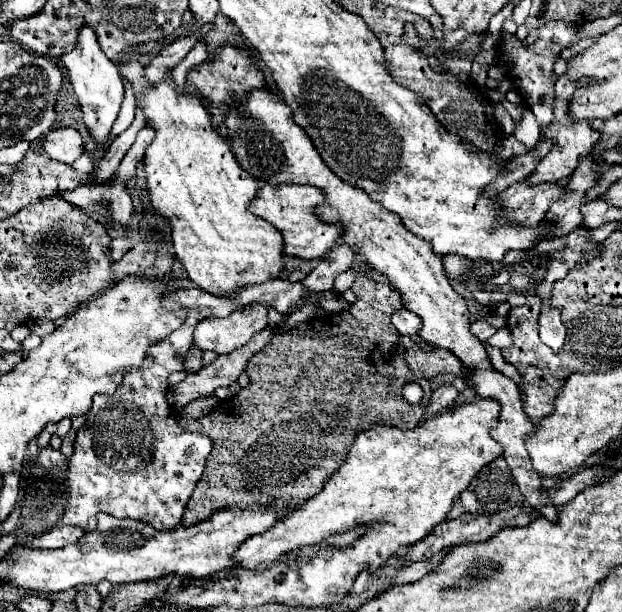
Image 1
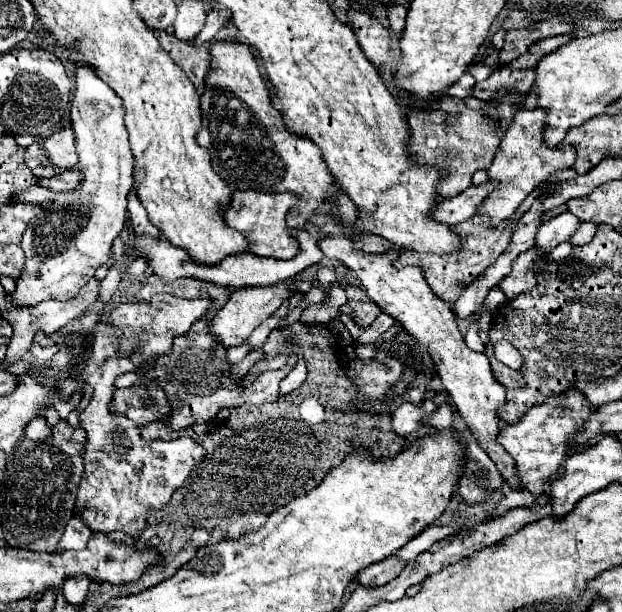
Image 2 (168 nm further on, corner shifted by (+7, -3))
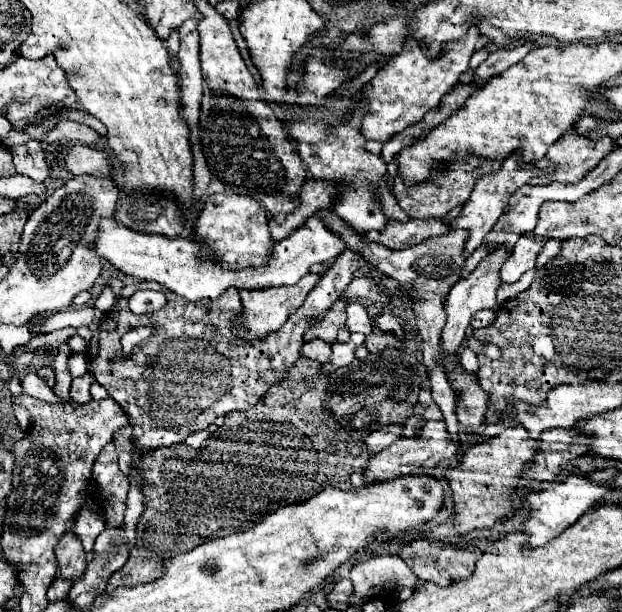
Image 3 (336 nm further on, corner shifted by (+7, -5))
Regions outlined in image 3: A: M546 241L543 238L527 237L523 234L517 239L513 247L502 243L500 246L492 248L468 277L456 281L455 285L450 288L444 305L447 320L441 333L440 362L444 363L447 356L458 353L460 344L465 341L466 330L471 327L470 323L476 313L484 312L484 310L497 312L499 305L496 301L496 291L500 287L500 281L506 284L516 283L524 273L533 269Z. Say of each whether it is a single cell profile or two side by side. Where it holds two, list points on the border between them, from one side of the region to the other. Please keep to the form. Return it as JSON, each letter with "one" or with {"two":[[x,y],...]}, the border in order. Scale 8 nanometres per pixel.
{"A":{"two":[[512,247],[510,258],[499,271],[499,278],[501,280]]}}

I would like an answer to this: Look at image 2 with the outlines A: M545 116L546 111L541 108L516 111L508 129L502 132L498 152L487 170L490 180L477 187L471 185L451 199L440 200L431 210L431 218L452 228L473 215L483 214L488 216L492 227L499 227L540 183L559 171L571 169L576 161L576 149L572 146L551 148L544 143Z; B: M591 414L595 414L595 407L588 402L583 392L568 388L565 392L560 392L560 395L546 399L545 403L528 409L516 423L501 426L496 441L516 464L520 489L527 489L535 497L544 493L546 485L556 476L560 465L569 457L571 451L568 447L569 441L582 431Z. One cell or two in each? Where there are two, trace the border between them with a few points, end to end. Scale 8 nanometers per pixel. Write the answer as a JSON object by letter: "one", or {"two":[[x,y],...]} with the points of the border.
{"A":{"two":[[489,180],[493,180],[496,184],[479,204],[478,213]]},"B":"one"}

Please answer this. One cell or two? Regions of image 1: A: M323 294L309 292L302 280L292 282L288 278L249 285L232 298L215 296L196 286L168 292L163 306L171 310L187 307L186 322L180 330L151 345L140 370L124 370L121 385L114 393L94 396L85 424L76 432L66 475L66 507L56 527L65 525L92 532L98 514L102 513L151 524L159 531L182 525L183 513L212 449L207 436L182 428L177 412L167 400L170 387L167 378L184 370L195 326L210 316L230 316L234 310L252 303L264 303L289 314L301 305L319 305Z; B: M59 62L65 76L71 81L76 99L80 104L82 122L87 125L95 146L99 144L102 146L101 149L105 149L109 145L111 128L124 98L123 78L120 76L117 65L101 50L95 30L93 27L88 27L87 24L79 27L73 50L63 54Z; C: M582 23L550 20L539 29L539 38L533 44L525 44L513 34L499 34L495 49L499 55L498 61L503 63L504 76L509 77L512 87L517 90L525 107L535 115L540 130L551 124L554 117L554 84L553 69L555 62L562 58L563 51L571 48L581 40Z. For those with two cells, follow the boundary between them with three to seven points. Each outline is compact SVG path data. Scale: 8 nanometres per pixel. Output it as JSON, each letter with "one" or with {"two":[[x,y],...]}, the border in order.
{"A":"one","B":"one","C":"one"}

